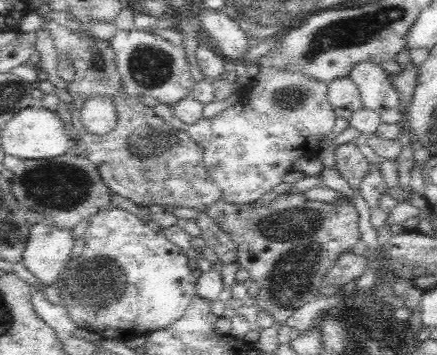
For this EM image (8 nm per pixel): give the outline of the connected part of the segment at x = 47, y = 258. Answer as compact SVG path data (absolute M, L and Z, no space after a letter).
M37 222L31 225L22 264L43 285L55 286L72 260L74 241L71 230Z

